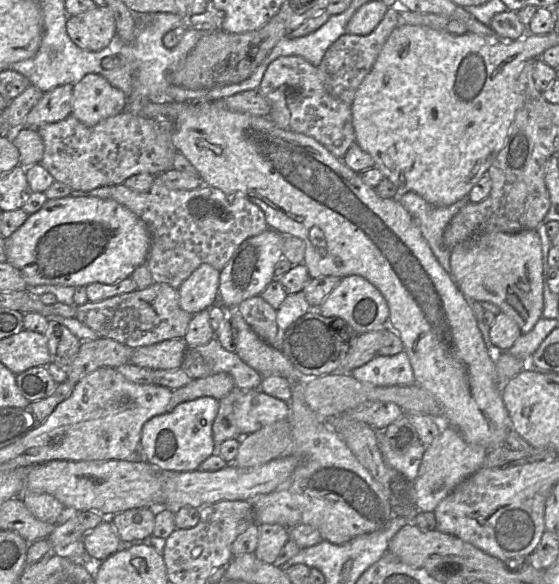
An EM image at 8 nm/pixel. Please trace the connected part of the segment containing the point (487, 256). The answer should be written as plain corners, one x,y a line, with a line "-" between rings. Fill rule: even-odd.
524,230
518,233
477,233
451,250
450,266
454,282
467,298
498,306
502,313
517,323
521,334
529,333
542,317
543,261
541,239
537,230

